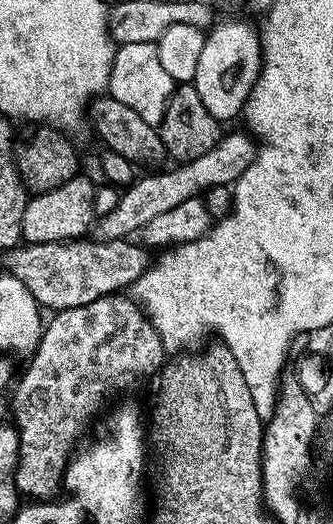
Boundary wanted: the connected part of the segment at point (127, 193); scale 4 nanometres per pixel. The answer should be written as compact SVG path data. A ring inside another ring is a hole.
M245 130L242 131L236 132L235 135L223 134L218 143L212 145L212 149L208 149L208 153L203 153L202 156L187 163L178 163L171 171L158 171L155 175L144 176L143 179L135 178L119 194L115 208L97 220L97 238L99 240L125 239L133 236L133 231L134 234L141 232L142 227L148 225L148 221L152 221L152 217L157 217L159 213L201 196L216 185L230 187L241 177L244 169L252 165L256 154L255 140Z

